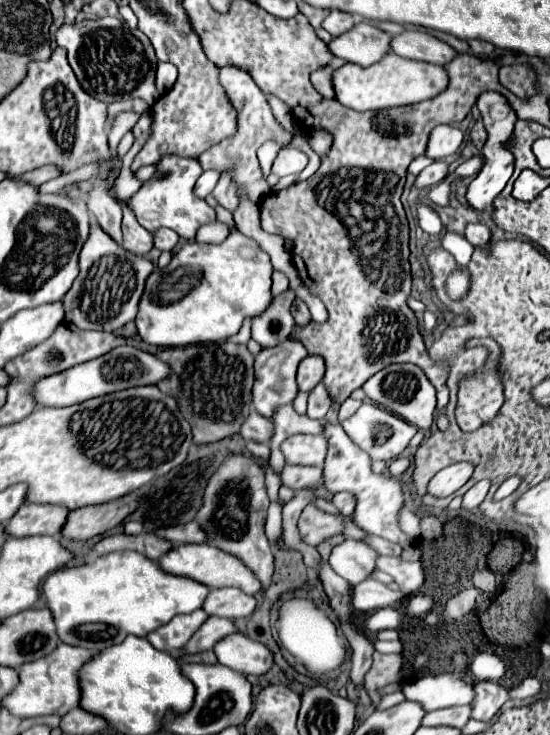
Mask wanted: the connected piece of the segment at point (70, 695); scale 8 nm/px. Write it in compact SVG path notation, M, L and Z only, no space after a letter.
M57 645L55 653L43 657L43 661L33 661L31 665L21 665L19 685L7 697L3 697L3 709L7 709L13 717L41 717L41 715L65 715L79 705L79 667L89 661L95 653L89 649L73 647L73 645Z

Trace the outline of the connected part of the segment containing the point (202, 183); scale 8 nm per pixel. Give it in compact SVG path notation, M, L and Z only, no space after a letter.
M205 171L205 173L199 177L197 185L195 185L195 193L197 193L199 197L207 197L207 195L213 191L213 187L217 185L217 179L219 179L219 173L217 173L217 171Z

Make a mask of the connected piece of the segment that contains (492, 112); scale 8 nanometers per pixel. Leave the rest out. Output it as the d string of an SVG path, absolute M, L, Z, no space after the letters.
M493 91L483 93L483 95L477 99L477 107L479 107L479 111L481 111L483 127L485 127L485 131L487 131L487 143L485 143L485 147L483 147L483 155L485 155L487 161L485 161L483 169L479 171L479 175L475 177L475 181L469 185L469 191L467 191L465 201L467 201L473 209L487 209L487 207L491 207L493 199L503 191L503 187L507 185L509 177L513 175L515 157L513 157L509 145L513 143L513 127L515 127L517 115L515 115L515 111L511 109L511 105L507 103L507 99L505 99L501 93L493 93Z

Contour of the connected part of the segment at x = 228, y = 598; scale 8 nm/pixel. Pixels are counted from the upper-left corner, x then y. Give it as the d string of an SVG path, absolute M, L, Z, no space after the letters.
M229 587L229 589L213 589L207 595L207 601L203 603L203 611L209 613L209 617L227 617L227 619L239 619L249 617L255 609L257 601L251 595L245 595L243 591Z

